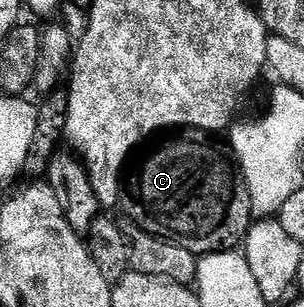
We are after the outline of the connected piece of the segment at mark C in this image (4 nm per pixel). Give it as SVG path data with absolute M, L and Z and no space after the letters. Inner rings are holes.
M207 135L187 136L191 137L171 137L159 146L148 144L142 150L143 158L135 166L130 166L131 174L129 169L121 181L121 197L125 205L127 201L126 216L151 236L173 239L174 244L185 247L185 251L190 253L226 253L234 250L246 238L253 224L251 193L247 190L250 189L249 183L244 179L243 170L239 168L230 148L222 149Z

